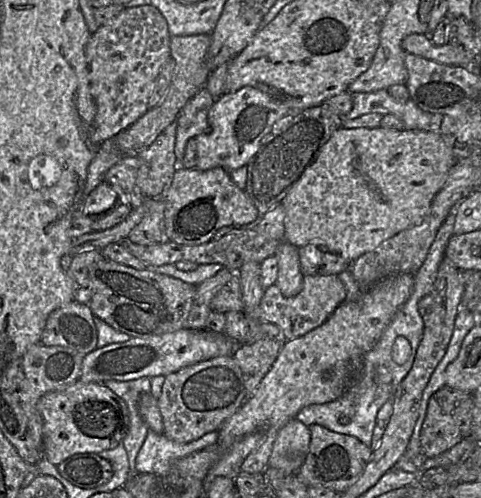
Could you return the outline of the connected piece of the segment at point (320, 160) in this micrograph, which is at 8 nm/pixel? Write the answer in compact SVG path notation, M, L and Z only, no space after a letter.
M340 128L282 201L286 210L285 241L297 247L313 244L352 262L398 233L420 224L455 164L452 149L437 130Z

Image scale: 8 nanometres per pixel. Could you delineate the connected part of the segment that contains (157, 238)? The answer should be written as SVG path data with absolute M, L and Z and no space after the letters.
M145 199L148 213L130 232L128 239L139 245L152 246L169 241L165 226L165 202L163 199Z

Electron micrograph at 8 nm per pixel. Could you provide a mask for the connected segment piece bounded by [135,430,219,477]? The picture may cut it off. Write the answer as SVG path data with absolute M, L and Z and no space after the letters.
M149 430L136 458L136 472L163 477L176 460L213 446L218 438L218 432L213 431L194 441L177 443L164 433L159 434Z

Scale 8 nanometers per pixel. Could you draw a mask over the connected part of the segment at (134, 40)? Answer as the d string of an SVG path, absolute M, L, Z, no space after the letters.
M152 4L124 7L118 16L92 33L86 46L86 62L92 77L92 95L97 115L89 134L92 143L101 145L131 126L149 110L148 100L154 90L156 78L166 62L172 59L171 37L165 17Z

